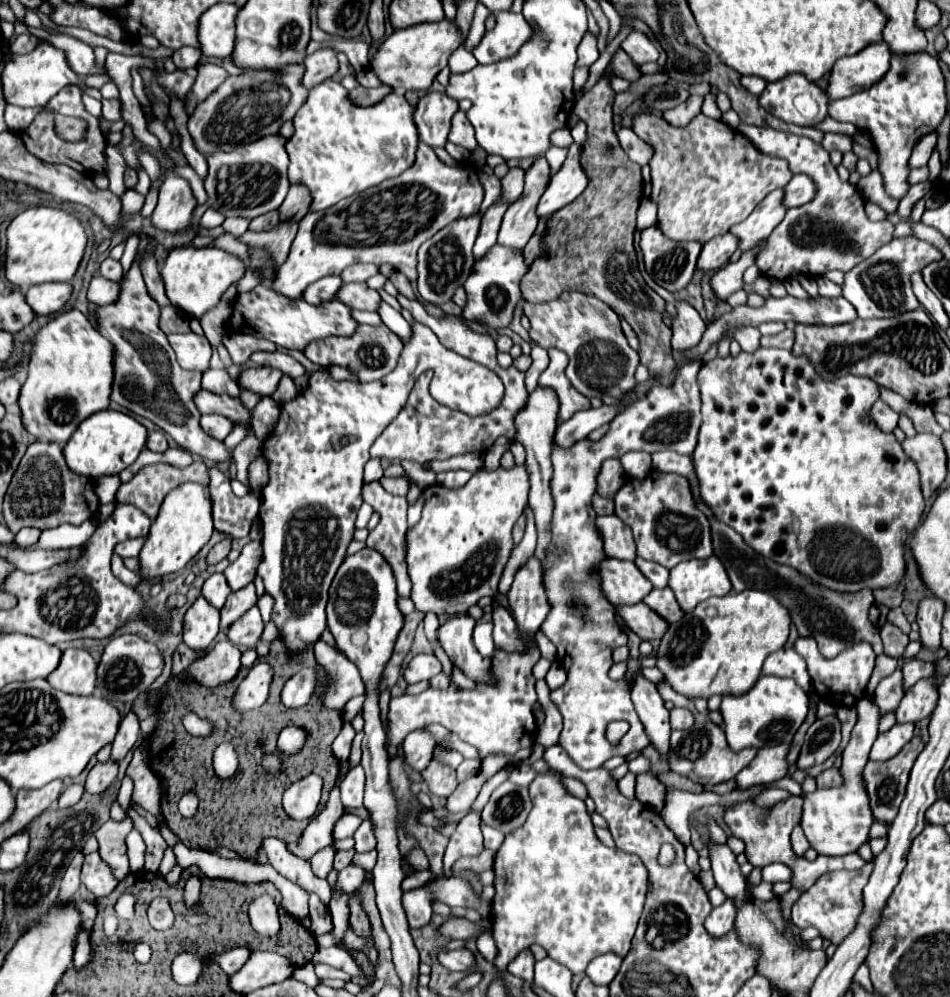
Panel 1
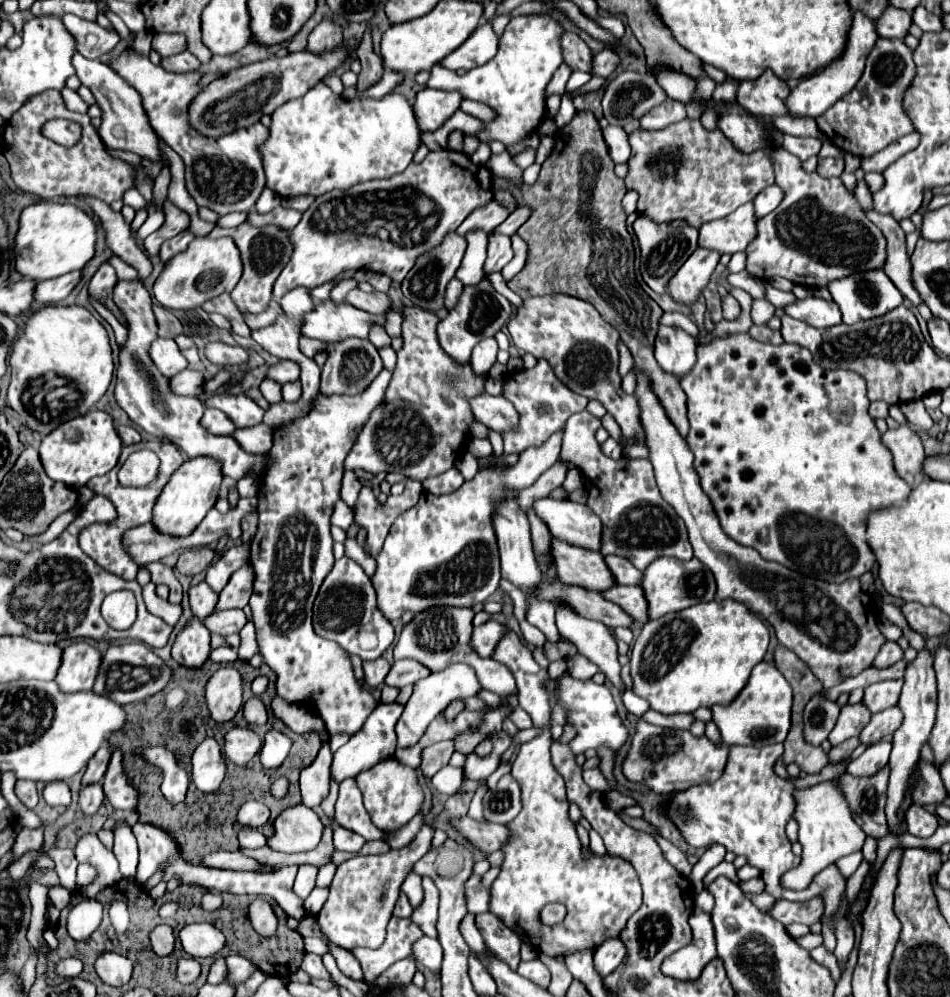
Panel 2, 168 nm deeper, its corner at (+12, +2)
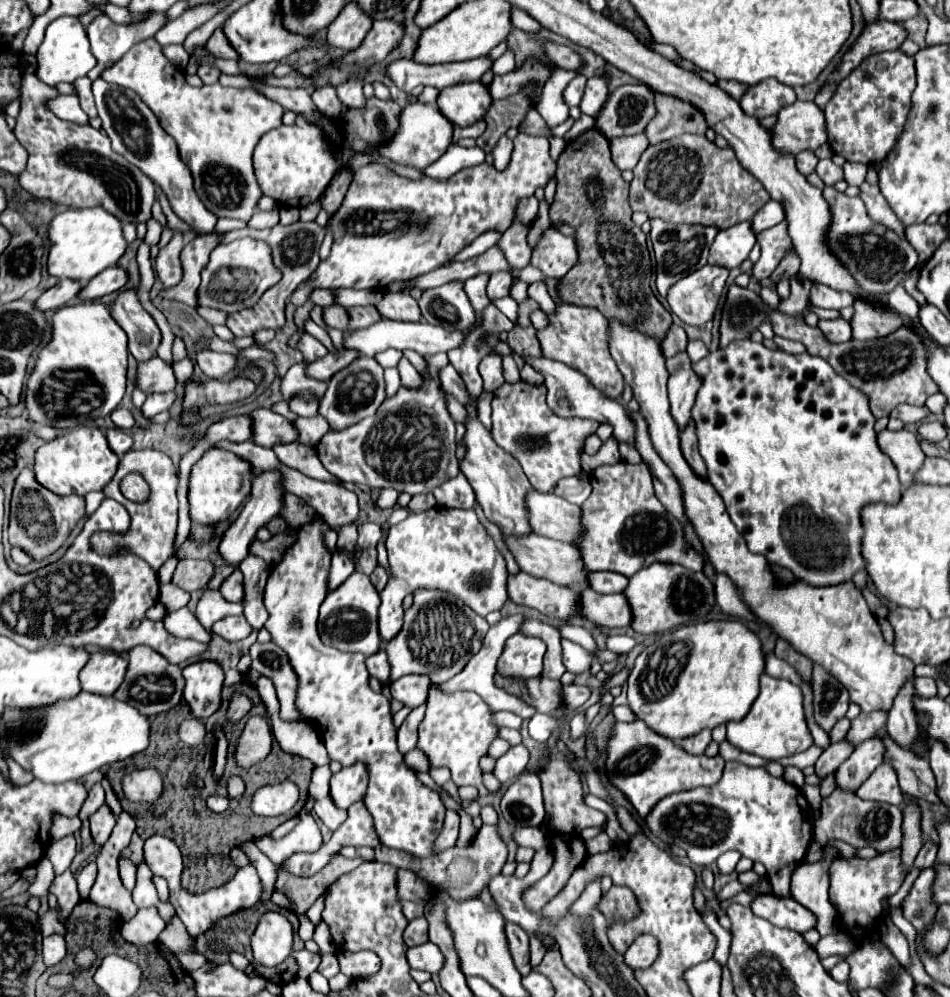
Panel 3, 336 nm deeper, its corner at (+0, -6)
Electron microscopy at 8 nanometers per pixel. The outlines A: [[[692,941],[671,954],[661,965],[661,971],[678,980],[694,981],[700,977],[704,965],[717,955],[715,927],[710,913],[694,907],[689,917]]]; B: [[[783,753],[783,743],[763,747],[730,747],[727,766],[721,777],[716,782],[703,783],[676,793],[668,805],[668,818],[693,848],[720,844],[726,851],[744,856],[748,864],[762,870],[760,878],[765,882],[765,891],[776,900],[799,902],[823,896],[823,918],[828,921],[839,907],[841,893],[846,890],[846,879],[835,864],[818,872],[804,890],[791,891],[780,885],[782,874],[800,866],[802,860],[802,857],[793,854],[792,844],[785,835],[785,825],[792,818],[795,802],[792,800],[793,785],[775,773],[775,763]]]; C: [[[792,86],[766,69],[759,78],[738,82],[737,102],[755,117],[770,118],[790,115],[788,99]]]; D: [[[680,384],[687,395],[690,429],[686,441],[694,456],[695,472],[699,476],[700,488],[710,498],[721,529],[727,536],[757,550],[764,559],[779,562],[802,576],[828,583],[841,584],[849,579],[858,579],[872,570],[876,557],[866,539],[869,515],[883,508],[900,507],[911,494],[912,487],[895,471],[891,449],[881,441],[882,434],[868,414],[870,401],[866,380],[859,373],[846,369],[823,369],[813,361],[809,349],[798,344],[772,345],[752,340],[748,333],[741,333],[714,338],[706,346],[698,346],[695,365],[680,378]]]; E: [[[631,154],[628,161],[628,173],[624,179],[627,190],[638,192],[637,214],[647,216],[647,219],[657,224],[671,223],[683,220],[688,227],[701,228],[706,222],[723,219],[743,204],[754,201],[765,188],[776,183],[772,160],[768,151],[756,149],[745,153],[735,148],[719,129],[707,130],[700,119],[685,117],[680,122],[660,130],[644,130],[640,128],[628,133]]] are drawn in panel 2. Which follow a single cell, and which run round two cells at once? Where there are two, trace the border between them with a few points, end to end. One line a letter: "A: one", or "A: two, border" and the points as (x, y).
A: one
B: one
C: one
D: one
E: one

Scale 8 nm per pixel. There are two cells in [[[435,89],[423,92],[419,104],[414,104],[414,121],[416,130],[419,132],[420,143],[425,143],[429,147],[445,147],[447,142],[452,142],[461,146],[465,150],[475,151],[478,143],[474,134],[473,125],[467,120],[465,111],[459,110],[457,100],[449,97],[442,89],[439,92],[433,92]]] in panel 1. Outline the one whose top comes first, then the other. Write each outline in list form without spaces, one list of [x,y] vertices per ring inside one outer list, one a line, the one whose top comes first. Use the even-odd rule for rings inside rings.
[[[442,89],[423,92],[419,104],[414,104],[414,121],[419,132],[420,143],[429,147],[445,147],[451,133],[452,118],[459,111],[457,100]]]
[[[459,110],[454,114],[448,141],[468,151],[475,151],[478,148],[473,125],[467,120],[465,111]]]

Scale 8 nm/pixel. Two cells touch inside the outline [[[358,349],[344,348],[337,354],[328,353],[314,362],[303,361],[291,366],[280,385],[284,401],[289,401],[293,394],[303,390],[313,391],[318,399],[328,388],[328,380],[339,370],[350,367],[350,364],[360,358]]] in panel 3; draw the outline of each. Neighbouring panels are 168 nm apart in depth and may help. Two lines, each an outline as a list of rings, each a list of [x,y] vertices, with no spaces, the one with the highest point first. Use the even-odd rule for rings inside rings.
[[[344,348],[337,354],[328,353],[324,357],[315,359],[314,362],[309,362],[309,374],[311,377],[328,381],[339,370],[350,367],[350,364],[354,363],[360,356],[362,353],[358,349],[350,348]]]
[[[308,361],[299,362],[291,366],[282,379],[280,392],[282,392],[284,401],[289,401],[296,392],[310,389],[320,399],[328,388],[327,380],[311,377]]]

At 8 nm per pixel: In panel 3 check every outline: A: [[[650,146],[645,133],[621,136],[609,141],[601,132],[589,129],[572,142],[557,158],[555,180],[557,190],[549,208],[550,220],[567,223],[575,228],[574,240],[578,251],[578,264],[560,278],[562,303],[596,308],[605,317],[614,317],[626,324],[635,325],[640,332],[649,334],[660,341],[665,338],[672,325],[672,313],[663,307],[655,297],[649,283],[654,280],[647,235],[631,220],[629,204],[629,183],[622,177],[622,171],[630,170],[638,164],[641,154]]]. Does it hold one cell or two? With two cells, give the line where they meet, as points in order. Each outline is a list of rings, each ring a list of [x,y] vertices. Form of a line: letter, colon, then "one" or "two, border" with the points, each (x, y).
A: two, border (610, 141), (610, 159), (621, 171)

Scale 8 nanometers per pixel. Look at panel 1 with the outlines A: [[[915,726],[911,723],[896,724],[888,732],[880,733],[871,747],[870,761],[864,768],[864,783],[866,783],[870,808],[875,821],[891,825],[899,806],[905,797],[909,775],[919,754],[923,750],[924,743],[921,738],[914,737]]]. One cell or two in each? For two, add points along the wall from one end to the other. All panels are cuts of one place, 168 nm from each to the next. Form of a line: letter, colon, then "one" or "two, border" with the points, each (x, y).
A: two, border (914, 737), (893, 757), (884, 761), (870, 761)

